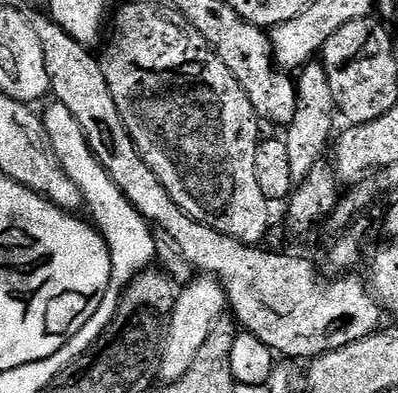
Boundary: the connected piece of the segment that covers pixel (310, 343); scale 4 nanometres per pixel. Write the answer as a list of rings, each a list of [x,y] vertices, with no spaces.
[[[51,17],[31,20],[32,33],[40,42],[40,53],[46,65],[48,74],[48,86],[55,102],[61,103],[74,113],[78,125],[82,127],[82,133],[90,145],[92,152],[98,157],[98,161],[110,173],[114,185],[122,189],[122,193],[138,209],[138,213],[157,232],[165,231],[172,238],[174,246],[180,250],[180,255],[192,267],[197,267],[197,272],[211,277],[224,288],[227,306],[236,314],[235,322],[245,332],[260,338],[269,349],[280,357],[287,357],[297,361],[311,361],[317,355],[325,355],[327,351],[342,349],[342,345],[354,345],[354,341],[362,341],[362,337],[370,337],[375,331],[381,330],[380,315],[382,308],[375,295],[372,294],[369,284],[364,283],[356,276],[356,273],[344,273],[338,279],[332,279],[327,283],[320,275],[312,272],[312,263],[308,259],[299,259],[296,255],[279,255],[276,251],[263,251],[263,246],[248,246],[229,235],[223,235],[212,227],[202,225],[191,219],[181,207],[166,193],[162,181],[158,181],[156,174],[146,165],[146,161],[140,156],[140,150],[134,145],[118,109],[114,105],[114,97],[110,93],[110,85],[106,85],[106,77],[100,68],[100,60],[89,48],[80,44],[68,32]]]

